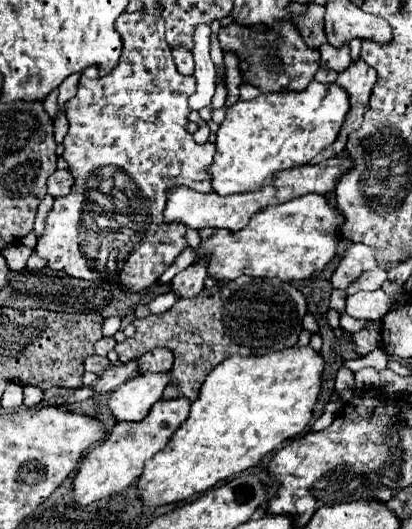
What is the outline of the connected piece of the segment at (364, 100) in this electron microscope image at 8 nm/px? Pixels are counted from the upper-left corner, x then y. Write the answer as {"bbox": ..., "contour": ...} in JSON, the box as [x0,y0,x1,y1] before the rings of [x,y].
{"bbox":[318,58,376,160],"contour":[[[358,58],[350,64],[350,68],[346,68],[346,72],[338,74],[336,82],[348,90],[352,108],[350,108],[348,118],[346,118],[346,122],[338,134],[338,140],[330,148],[320,152],[320,156],[318,156],[320,160],[328,160],[330,156],[340,156],[346,148],[348,134],[362,126],[364,114],[368,110],[368,98],[370,98],[374,84],[376,84],[376,72],[362,58]]]}

